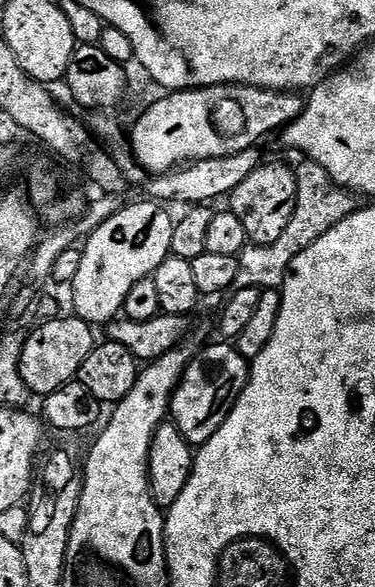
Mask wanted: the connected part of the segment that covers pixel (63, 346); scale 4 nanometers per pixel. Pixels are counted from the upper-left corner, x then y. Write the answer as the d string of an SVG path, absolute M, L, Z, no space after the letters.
M69 315L65 321L48 319L24 337L24 346L20 352L20 374L24 380L23 388L32 393L47 395L58 391L66 383L77 380L86 355L96 348L98 338L95 337L93 326L80 317Z

